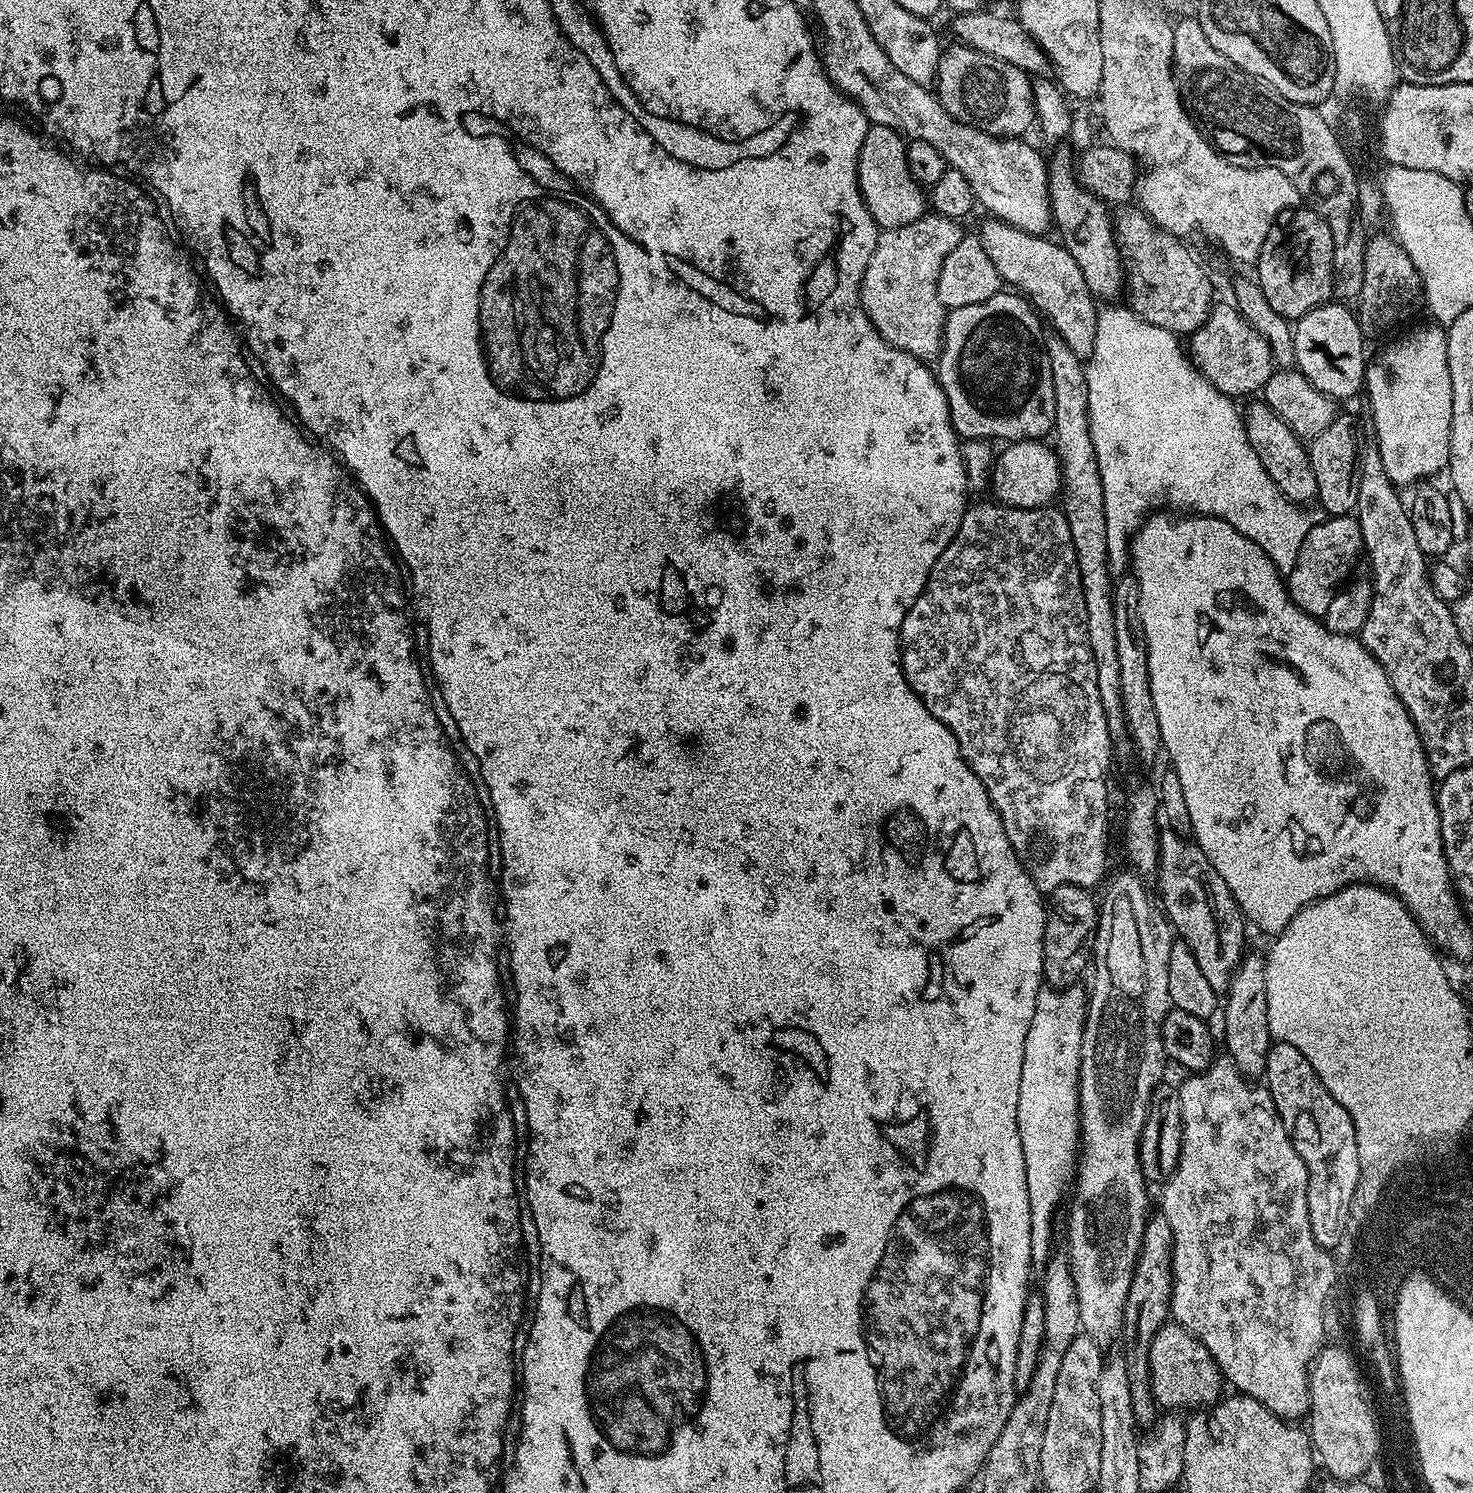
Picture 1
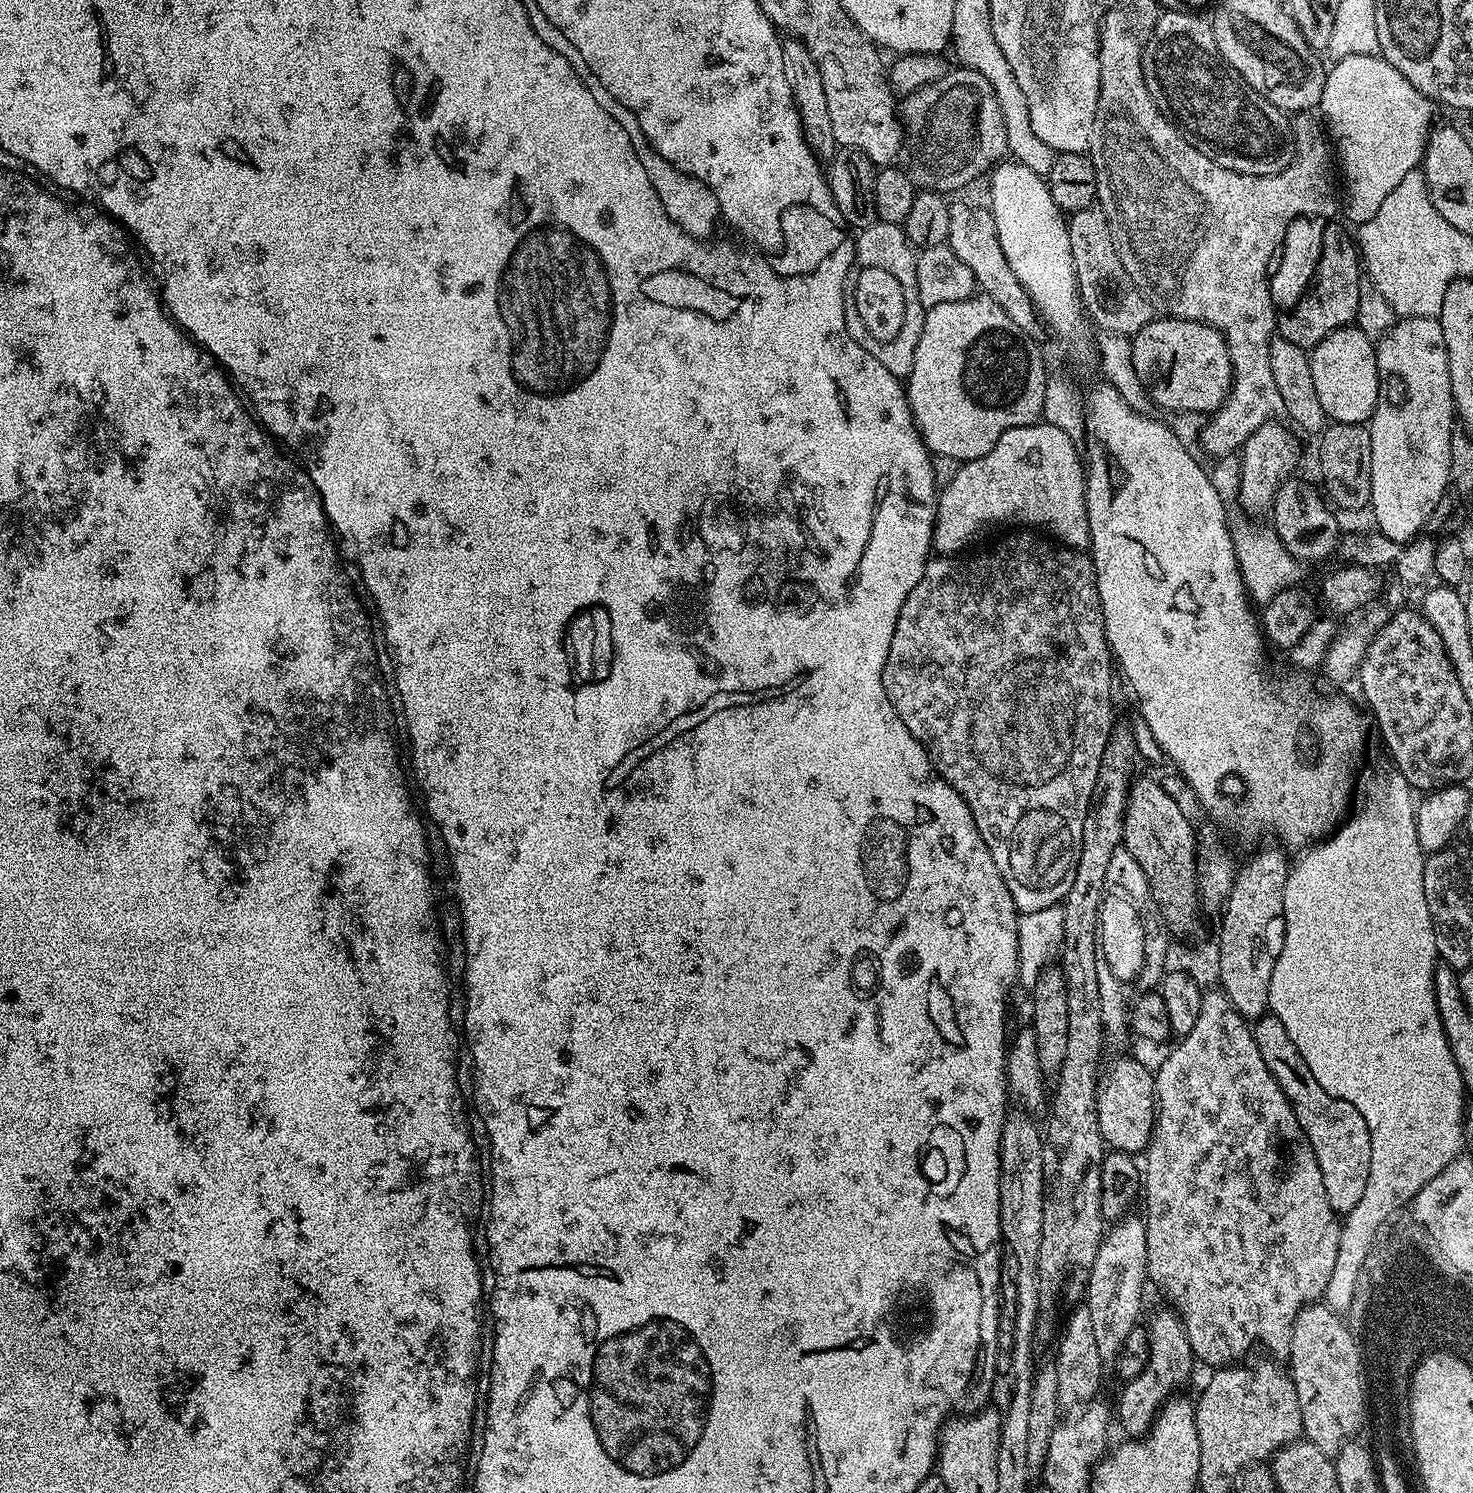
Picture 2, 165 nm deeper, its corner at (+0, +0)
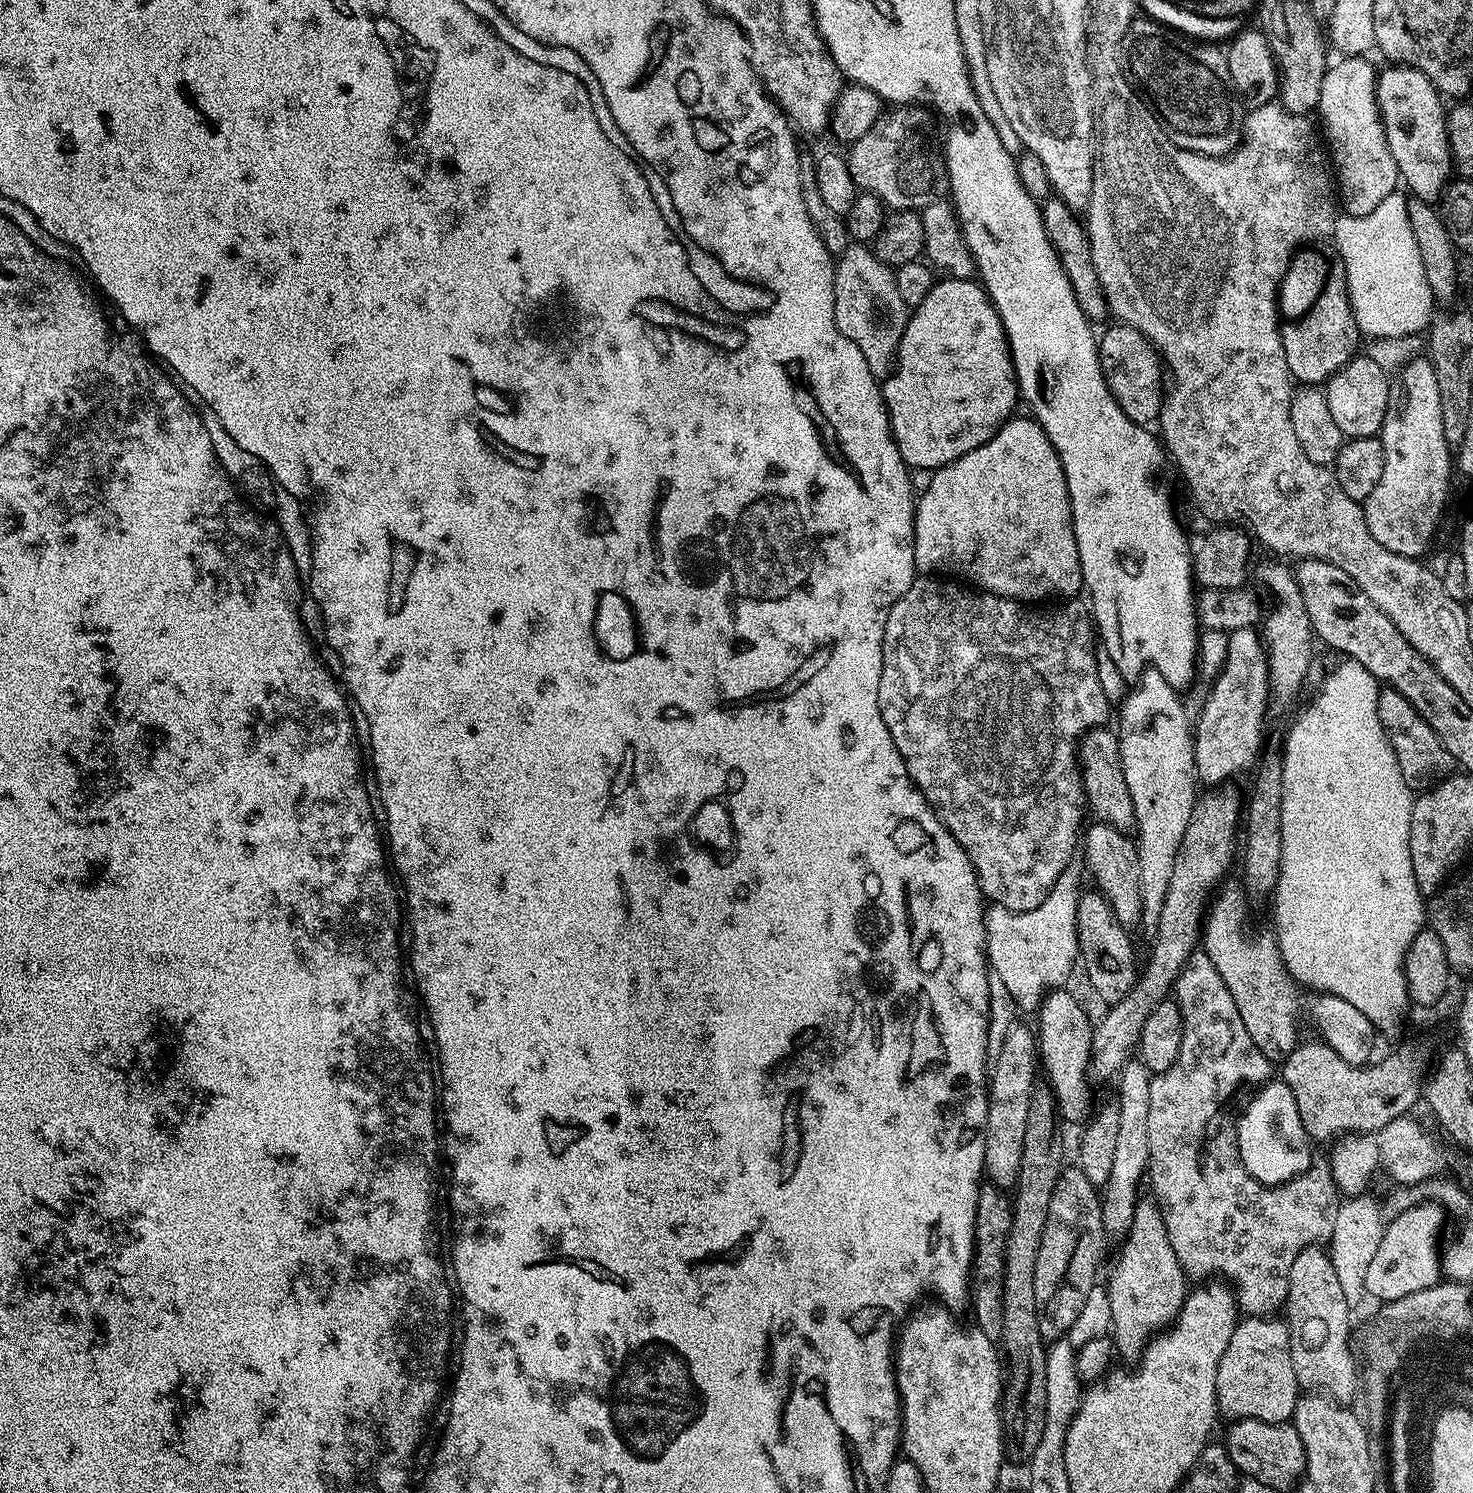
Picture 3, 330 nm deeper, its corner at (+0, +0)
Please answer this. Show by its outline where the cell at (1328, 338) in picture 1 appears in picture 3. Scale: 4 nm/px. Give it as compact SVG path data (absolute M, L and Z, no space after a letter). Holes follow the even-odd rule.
M1357 354L1326 381L1323 393L1330 406L1330 414L1334 417L1334 426L1342 430L1344 437L1357 440L1374 436L1379 433L1386 418L1390 376L1367 354Z

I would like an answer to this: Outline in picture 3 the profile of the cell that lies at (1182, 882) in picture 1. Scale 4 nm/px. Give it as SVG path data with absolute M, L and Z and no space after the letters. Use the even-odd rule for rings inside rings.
M1108 726L1098 728L1089 728L1080 738L1078 745L1078 759L1080 762L1080 777L1084 783L1084 798L1087 807L1092 808L1092 812L1096 815L1095 819L1102 824L1113 824L1121 830L1128 830L1133 827L1134 806L1130 802L1130 790L1126 790L1126 778L1122 774L1122 766L1120 765L1120 742L1115 731L1112 732Z

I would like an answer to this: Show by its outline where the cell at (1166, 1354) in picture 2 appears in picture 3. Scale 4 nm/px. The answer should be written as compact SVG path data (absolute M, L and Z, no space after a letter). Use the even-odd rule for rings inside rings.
M1141 1199L1136 1205L1134 1218L1123 1233L1120 1253L1106 1281L1112 1319L1110 1339L1115 1351L1119 1355L1121 1352L1128 1362L1139 1360L1148 1341L1175 1324L1184 1305L1184 1297L1190 1291L1178 1254L1174 1254L1174 1246L1170 1246L1160 1208L1147 1199Z

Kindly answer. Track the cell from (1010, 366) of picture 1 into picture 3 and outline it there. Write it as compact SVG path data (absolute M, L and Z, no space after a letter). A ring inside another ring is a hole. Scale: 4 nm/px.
M940 279L933 283L932 288L926 294L926 298L922 298L919 306L911 309L908 325L900 339L900 349L896 352L894 371L882 384L884 405L888 407L888 421L892 427L892 437L896 440L898 454L902 454L904 463L908 465L909 469L931 468L935 470L962 458L962 454L970 454L970 450L978 450L978 446L985 444L1015 413L1012 411L1016 408L1016 400L1018 401L1016 371L1012 365L1012 351L1008 349L1008 336L1004 333L1004 327L999 314L996 312L996 307L992 305L992 299L988 297L988 293L975 279Z

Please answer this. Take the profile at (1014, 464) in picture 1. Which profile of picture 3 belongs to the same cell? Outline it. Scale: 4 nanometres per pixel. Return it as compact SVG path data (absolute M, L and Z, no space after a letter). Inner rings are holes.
M1010 418L1005 422L985 444L978 446L978 450L970 450L970 454L962 454L962 458L958 458L954 462L933 471L930 487L925 492L919 493L916 500L916 541L914 542L916 571L920 574L939 574L944 578L965 576L969 580L965 581L977 589L992 592L995 596L1006 596L1010 600L1021 602L1048 602L1051 601L1048 600L1051 596L1072 598L1075 597L1072 595L1076 591L1081 591L1084 575L1080 569L1078 546L1074 538L1072 503L1066 486L1066 474L1062 470L1062 462L1050 442L1050 438L1046 438L1042 426L1032 418L1027 418L1028 420L1016 419Z

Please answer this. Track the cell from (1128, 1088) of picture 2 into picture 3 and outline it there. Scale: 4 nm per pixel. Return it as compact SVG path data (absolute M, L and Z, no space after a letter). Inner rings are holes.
M1067 987L1051 989L1041 1001L1038 1009L1040 1016L1040 1028L1038 1024L1038 1064L1048 1077L1046 1083L1056 1095L1056 1107L1063 1119L1072 1124L1079 1125L1089 1119L1092 1108L1092 1096L1088 1093L1090 1081L1088 1078L1088 1059L1092 1053L1092 1029L1093 1021L1088 1021L1088 1012L1068 993Z

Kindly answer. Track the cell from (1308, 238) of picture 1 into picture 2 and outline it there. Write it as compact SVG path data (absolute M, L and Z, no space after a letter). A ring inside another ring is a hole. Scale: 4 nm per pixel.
M1328 222L1322 238L1321 258L1316 275L1307 291L1295 306L1287 309L1278 320L1279 339L1294 342L1294 346L1311 350L1334 330L1347 328L1358 314L1359 286L1362 279L1362 261L1357 241L1347 232L1343 223Z

